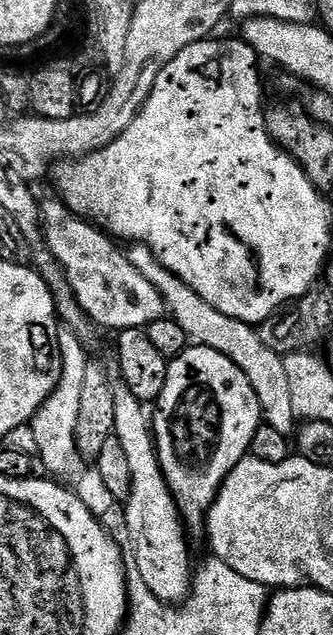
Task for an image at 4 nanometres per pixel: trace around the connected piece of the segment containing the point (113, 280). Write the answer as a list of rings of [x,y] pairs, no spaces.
[[[58,199],[42,202],[41,224],[43,240],[47,242],[48,251],[55,256],[57,263],[63,268],[63,274],[67,276],[69,287],[73,287],[73,295],[77,303],[81,303],[81,307],[96,326],[104,325],[112,331],[142,329],[165,316],[165,306],[157,287],[153,287],[153,283],[149,283],[149,279],[145,279],[145,275],[141,275],[141,271],[137,271],[137,267],[129,263],[126,252],[122,248],[119,250],[120,246],[99,226],[77,217],[72,209],[68,209]]]

